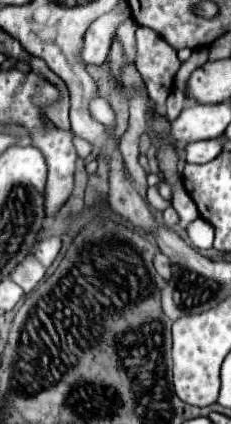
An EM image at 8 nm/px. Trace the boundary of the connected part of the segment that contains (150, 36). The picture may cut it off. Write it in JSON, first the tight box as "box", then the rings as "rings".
{"box":[135,27,181,107],"rings":[[[139,27],[135,63],[143,81],[149,81],[149,97],[159,107],[165,105],[175,73],[181,67],[177,51],[167,45],[167,41],[163,41],[163,37],[159,37],[153,29]]]}

